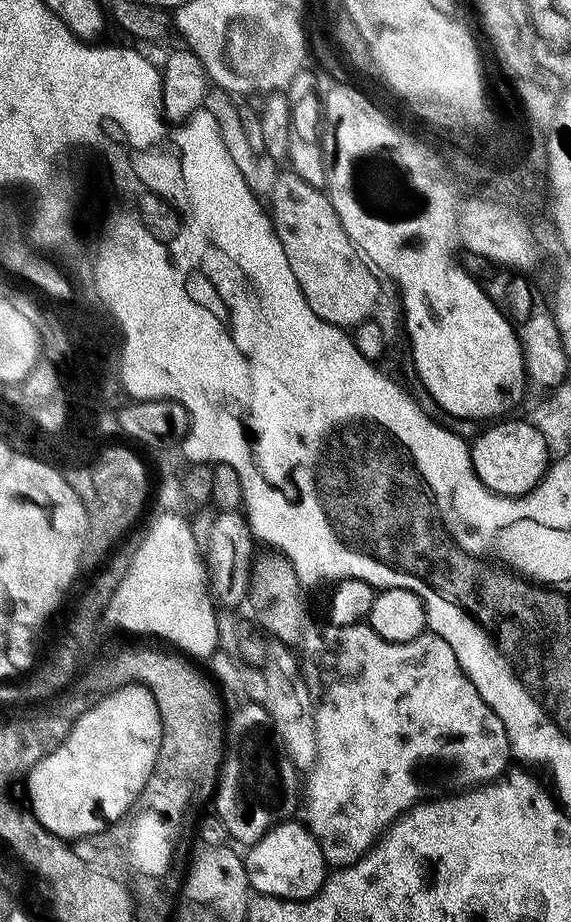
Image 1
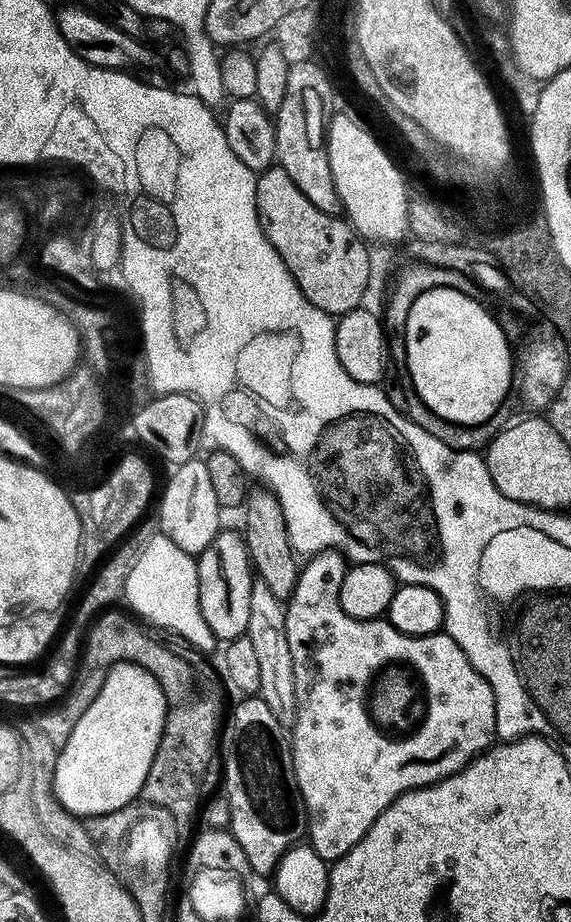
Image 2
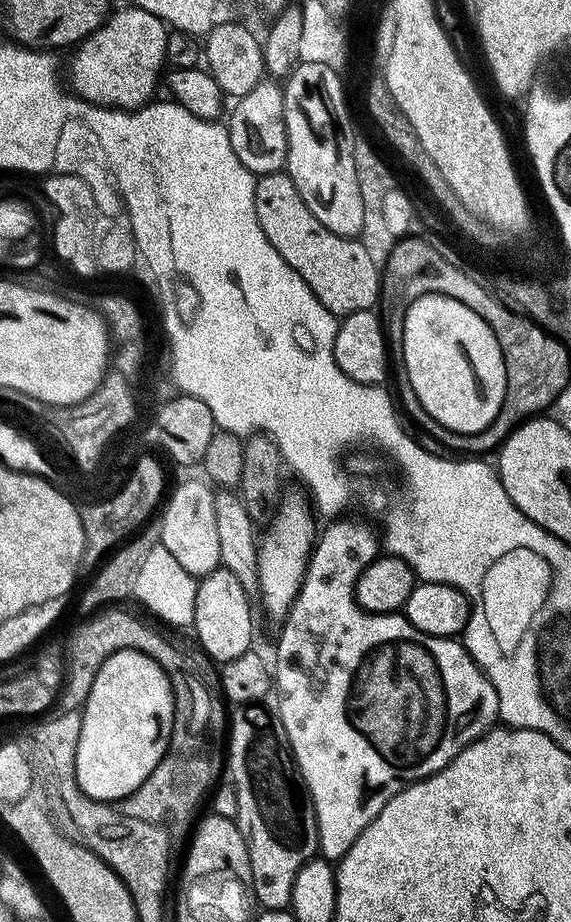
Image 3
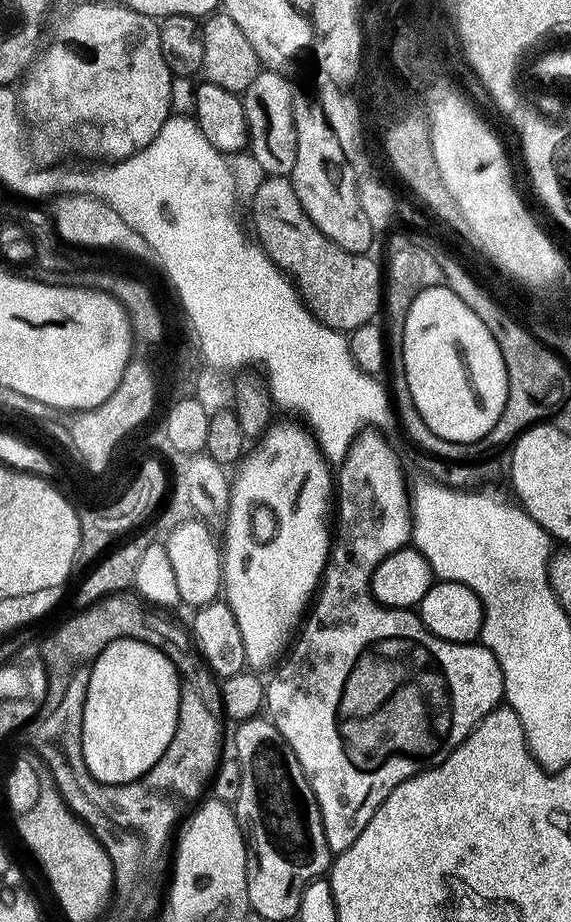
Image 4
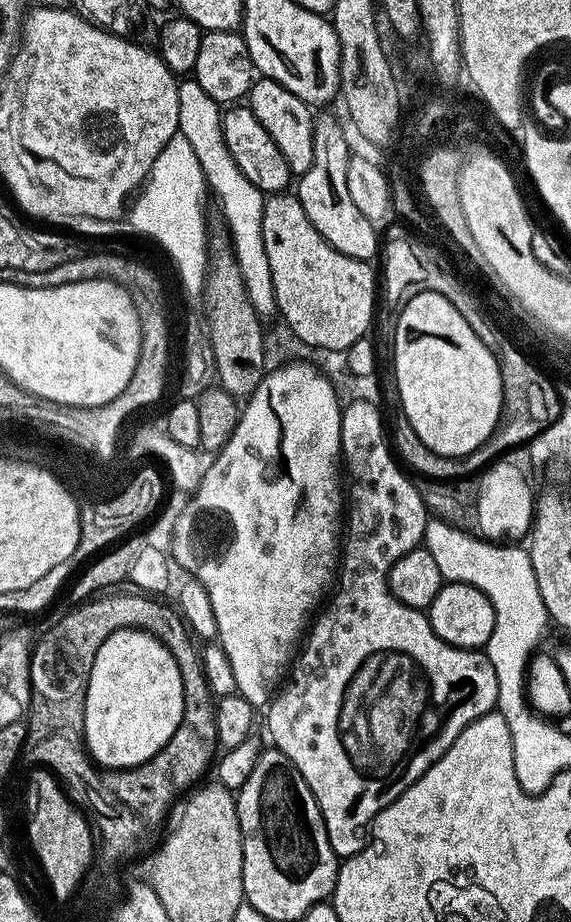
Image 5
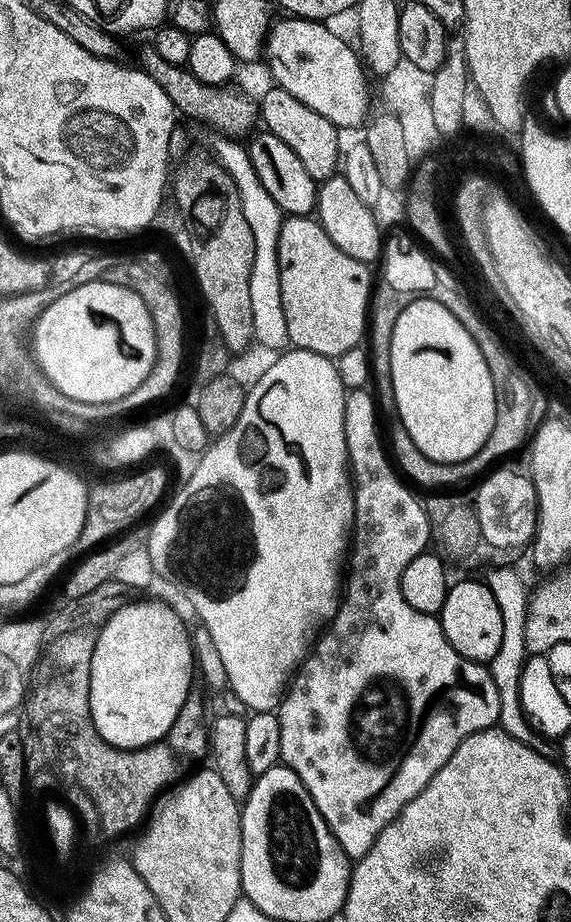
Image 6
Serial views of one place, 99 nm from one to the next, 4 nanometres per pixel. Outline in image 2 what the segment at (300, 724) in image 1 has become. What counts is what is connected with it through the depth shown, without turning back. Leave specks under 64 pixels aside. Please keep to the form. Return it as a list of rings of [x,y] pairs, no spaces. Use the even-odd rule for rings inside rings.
[[[259,578],[253,579],[250,592],[250,620],[246,635],[250,638],[257,655],[259,666],[259,697],[273,711],[278,722],[285,728],[295,724],[297,698],[293,682],[293,662],[291,661],[290,646],[285,636],[285,607],[272,594],[269,586]]]

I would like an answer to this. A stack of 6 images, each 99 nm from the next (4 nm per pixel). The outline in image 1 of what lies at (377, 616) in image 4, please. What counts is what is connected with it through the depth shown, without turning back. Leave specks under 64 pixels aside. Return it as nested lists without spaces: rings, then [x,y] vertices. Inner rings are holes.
[[[331,622],[323,623],[317,628],[316,625],[309,627],[298,648],[306,686],[314,702],[314,730],[317,731],[317,757],[314,758],[312,767],[306,772],[308,781],[305,779],[302,784],[302,812],[308,815],[306,827],[318,842],[325,861],[333,869],[338,869],[353,864],[355,860],[365,856],[369,848],[384,835],[384,831],[415,804],[463,792],[482,784],[489,784],[491,780],[500,779],[505,772],[509,771],[508,760],[513,759],[513,754],[502,722],[496,717],[494,710],[486,706],[482,694],[478,694],[474,682],[470,682],[462,666],[458,666],[458,658],[454,658],[454,650],[450,650],[450,642],[446,642],[435,634],[425,634],[410,642],[390,642],[364,622],[341,625]]]

